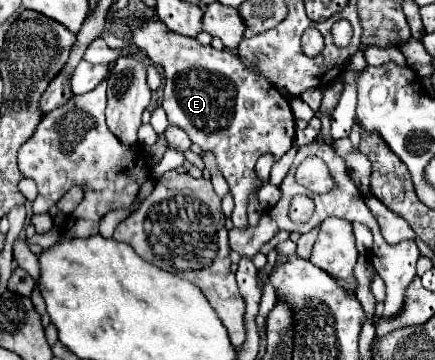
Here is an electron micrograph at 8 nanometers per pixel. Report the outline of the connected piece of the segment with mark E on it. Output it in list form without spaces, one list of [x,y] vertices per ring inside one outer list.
[[[154,20],[142,24],[140,28],[132,26],[132,40],[134,44],[150,56],[152,62],[160,64],[166,74],[164,84],[164,100],[162,108],[168,114],[168,122],[172,126],[182,128],[194,144],[202,150],[212,150],[216,154],[216,162],[220,172],[224,174],[230,192],[234,194],[234,212],[232,222],[234,226],[246,226],[246,200],[254,188],[260,188],[262,182],[256,178],[254,164],[262,154],[274,154],[276,160],[282,158],[292,142],[294,142],[294,114],[290,108],[288,98],[282,98],[280,92],[262,76],[258,74],[252,64],[244,64],[238,54],[232,50],[216,50],[212,46],[200,46],[194,38],[172,34],[162,22]]]

